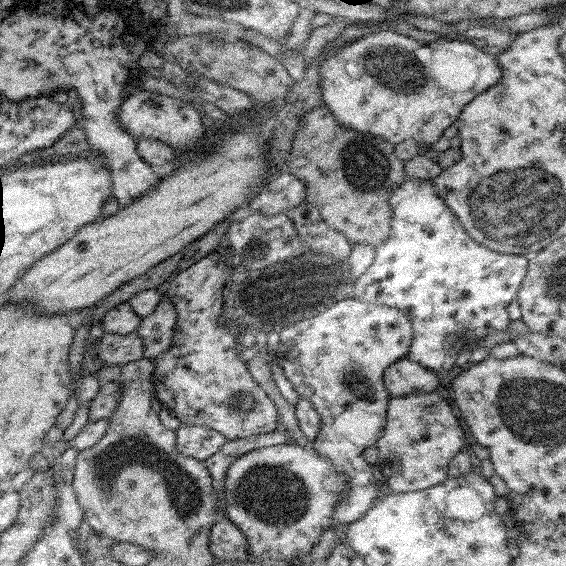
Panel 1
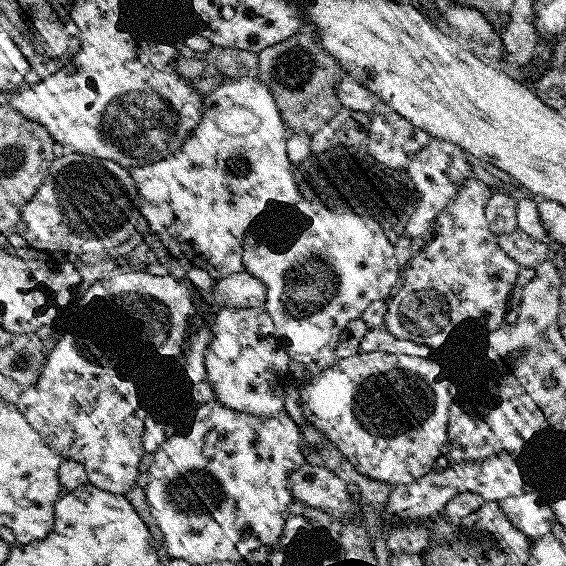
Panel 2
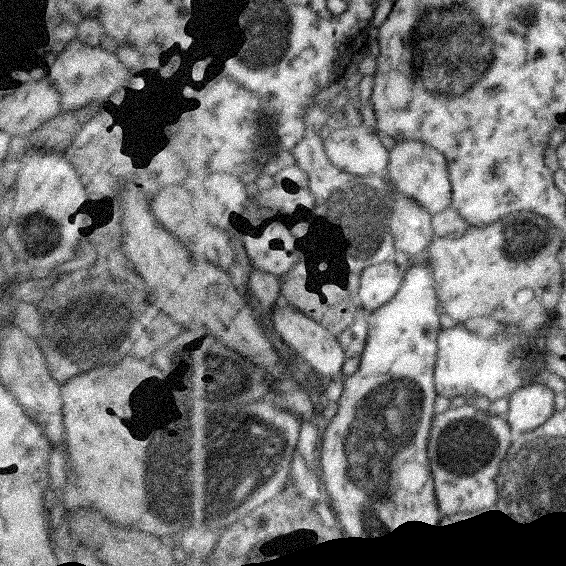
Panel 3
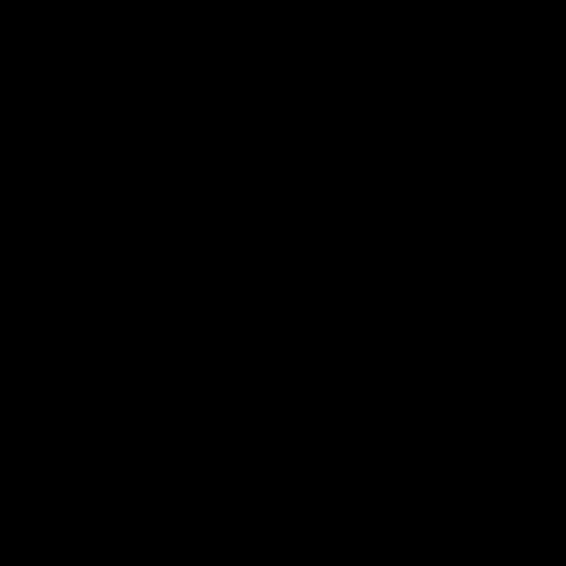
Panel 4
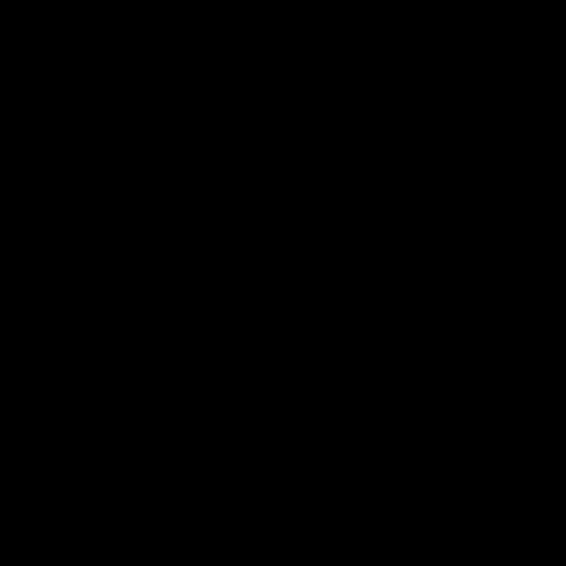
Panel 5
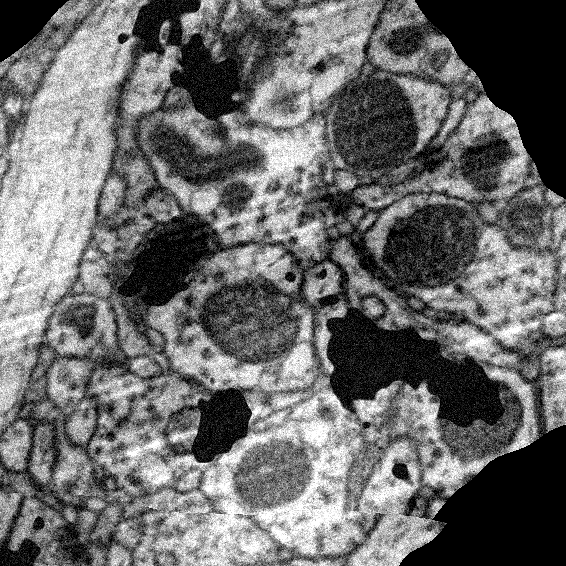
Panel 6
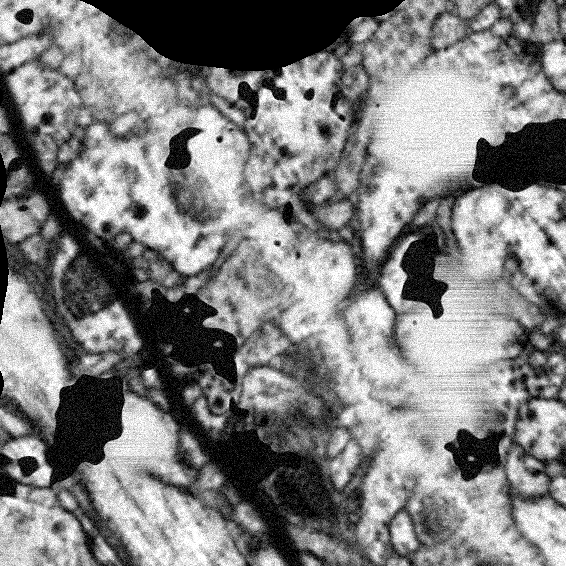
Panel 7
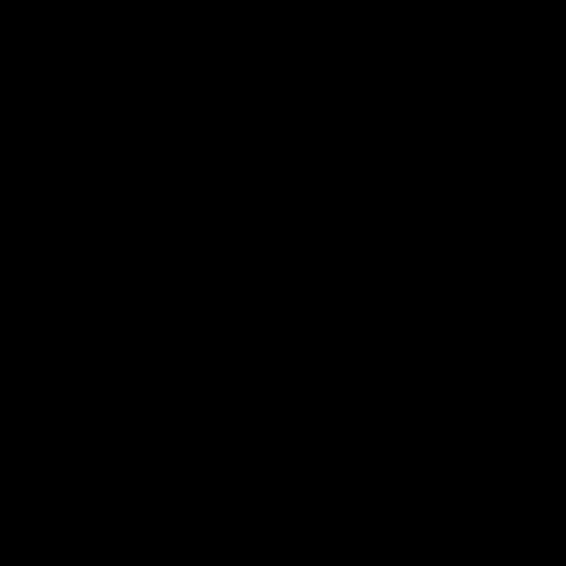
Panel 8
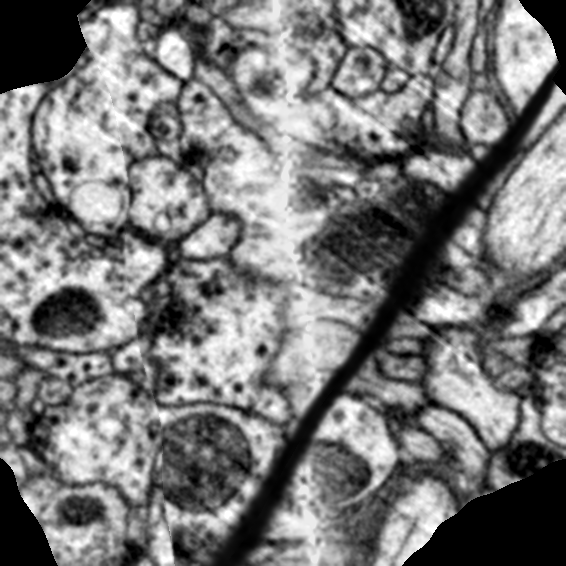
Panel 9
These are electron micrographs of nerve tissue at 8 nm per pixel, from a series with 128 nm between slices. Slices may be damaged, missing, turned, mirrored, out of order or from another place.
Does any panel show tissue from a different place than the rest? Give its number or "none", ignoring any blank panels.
3

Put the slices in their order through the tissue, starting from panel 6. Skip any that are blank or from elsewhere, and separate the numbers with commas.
6, 2, 1, 9, 7

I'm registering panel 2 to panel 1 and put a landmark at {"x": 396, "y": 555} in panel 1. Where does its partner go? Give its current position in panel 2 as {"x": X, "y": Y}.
{"x": 272, "y": 470}

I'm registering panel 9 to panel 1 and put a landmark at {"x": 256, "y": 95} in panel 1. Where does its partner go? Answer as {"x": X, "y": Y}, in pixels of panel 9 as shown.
{"x": 429, "y": 385}

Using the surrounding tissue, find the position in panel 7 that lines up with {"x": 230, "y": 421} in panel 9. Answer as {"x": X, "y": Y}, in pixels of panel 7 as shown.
{"x": 222, "y": 221}

